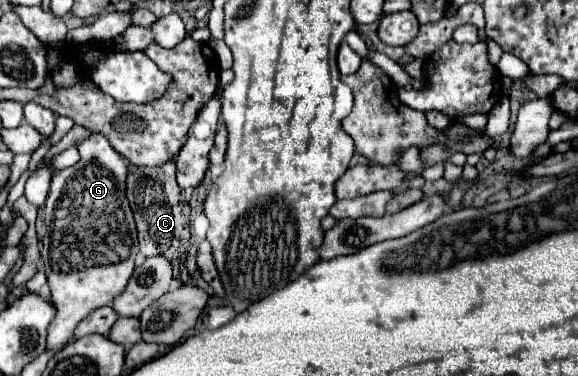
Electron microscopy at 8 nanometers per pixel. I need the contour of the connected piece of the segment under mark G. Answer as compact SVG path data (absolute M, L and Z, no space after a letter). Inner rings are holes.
M95 134L83 140L79 146L81 160L65 170L59 170L51 180L51 192L45 202L45 236L43 236L43 250L41 258L45 264L47 284L51 290L51 302L57 310L49 334L47 334L47 348L59 352L63 350L75 334L77 324L89 316L93 310L107 306L119 296L135 268L135 254L139 250L137 230L133 222L133 214L125 196L125 176L127 176L127 162L121 158L103 134Z

